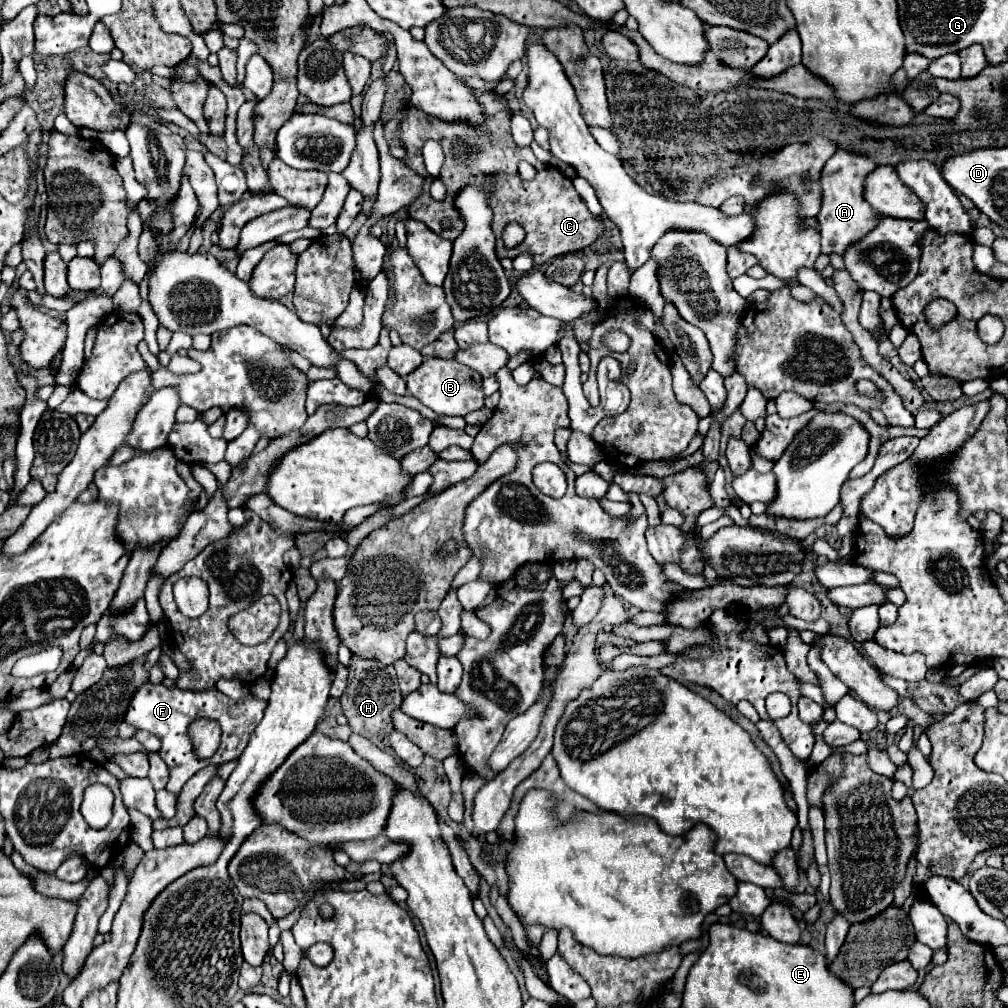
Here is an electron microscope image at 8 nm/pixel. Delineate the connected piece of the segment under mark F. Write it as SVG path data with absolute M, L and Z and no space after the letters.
M145 682L143 686L139 686L135 690L135 694L131 696L131 702L127 706L125 718L123 722L127 722L133 728L143 728L149 730L151 734L155 734L161 740L161 752L163 752L163 762L169 768L169 782L165 786L165 790L169 790L171 794L179 796L181 788L185 786L185 782L199 772L201 768L205 768L207 764L211 764L211 760L199 760L193 754L193 746L191 740L187 736L187 726L191 720L195 720L197 716L207 716L207 718L215 718L221 724L223 736L221 736L221 746L219 746L219 764L239 758L241 752L245 750L253 730L257 728L257 724L263 718L263 710L265 710L267 702L259 700L255 696L249 696L245 700L231 700L229 696L225 696L223 692L219 692L217 688L209 688L203 692L195 692L195 690L181 690L181 688L167 688L165 684L153 684L153 682Z

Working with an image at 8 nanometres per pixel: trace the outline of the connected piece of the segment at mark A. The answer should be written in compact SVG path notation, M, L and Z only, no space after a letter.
M839 148L823 166L821 170L821 210L817 214L819 220L819 234L821 234L821 254L843 254L847 244L859 240L875 226L879 212L871 210L867 200L863 198L863 176L875 168L875 162L867 154L859 154L847 148Z

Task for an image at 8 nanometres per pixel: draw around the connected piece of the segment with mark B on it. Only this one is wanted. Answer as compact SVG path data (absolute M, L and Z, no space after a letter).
M425 358L423 364L417 370L413 370L405 380L407 380L407 394L415 396L421 404L425 404L437 414L465 416L471 410L483 408L483 390L479 372L459 364L457 360Z

